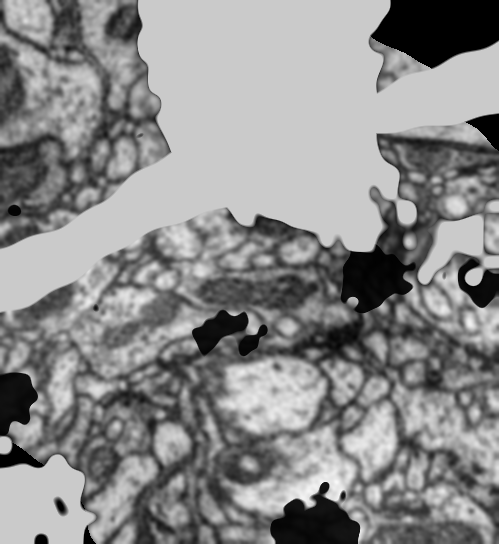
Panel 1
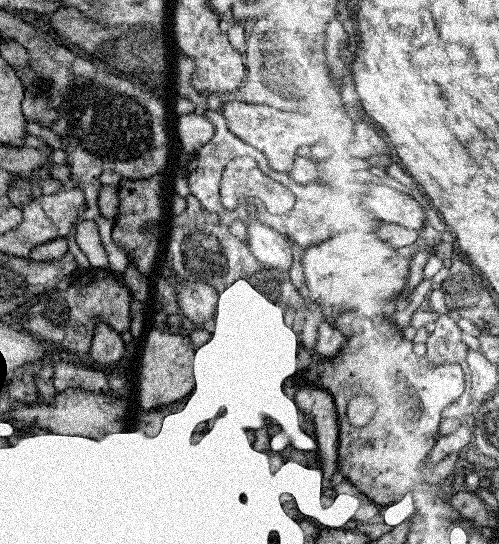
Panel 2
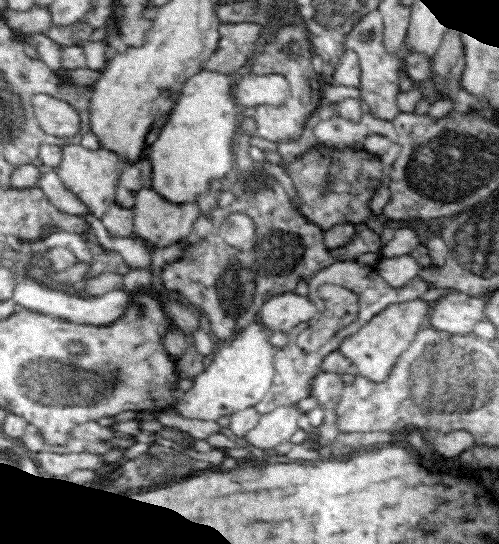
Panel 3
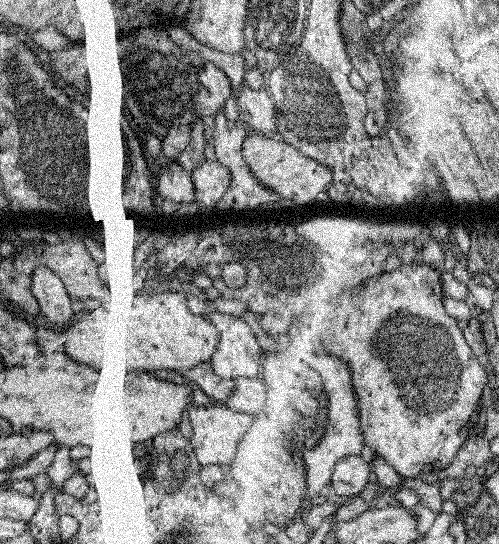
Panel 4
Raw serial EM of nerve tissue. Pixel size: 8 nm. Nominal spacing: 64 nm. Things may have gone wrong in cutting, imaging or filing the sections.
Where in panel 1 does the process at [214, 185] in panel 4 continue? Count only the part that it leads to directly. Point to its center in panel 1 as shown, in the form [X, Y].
[124, 159]

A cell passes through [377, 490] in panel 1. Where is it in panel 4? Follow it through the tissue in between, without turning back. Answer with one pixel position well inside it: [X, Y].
[213, 475]

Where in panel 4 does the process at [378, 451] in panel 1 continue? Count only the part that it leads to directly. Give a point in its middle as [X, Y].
[215, 430]

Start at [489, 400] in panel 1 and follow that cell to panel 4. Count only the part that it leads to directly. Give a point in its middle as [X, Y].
[351, 477]

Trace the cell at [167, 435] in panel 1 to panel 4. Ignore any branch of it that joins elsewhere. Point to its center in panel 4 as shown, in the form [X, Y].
[56, 306]

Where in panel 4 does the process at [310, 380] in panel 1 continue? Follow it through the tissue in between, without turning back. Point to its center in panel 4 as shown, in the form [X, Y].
[145, 333]

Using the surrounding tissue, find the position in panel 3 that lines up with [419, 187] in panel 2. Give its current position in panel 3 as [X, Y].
[287, 457]

